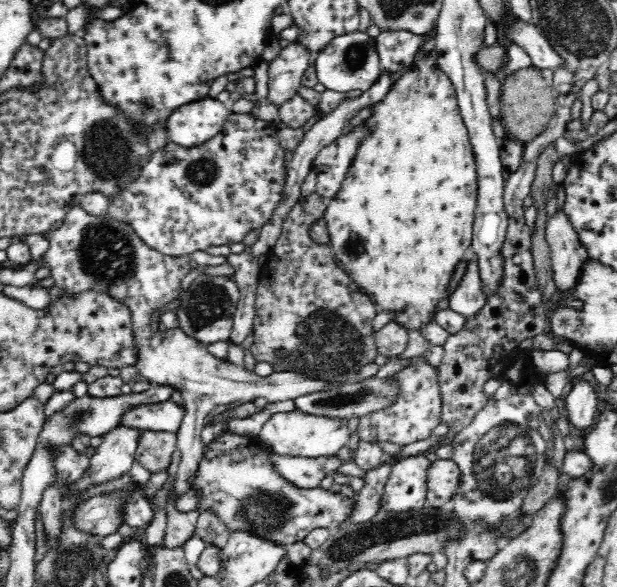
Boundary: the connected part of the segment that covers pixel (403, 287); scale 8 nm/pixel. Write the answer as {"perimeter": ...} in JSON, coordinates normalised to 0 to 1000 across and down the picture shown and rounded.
{"perimeter":[[[703,85],[690,99],[684,99],[665,126],[652,129],[635,147],[635,153],[626,160],[626,167],[619,174],[606,177],[605,196],[596,204],[603,204],[606,228],[587,242],[580,262],[577,262],[577,271],[564,290],[558,312],[554,312],[554,322],[541,337],[530,341],[524,373],[530,380],[533,419],[562,472],[585,491],[588,501],[600,509],[613,532],[629,532],[632,542],[635,542],[634,552],[642,550],[660,564],[673,562],[677,566],[703,545],[705,537],[712,532],[713,514],[728,511],[734,496],[736,467],[739,467],[742,450],[754,446],[755,433],[765,417],[776,334],[773,266],[762,239],[760,220],[746,194],[736,148],[723,124],[713,116]]]}

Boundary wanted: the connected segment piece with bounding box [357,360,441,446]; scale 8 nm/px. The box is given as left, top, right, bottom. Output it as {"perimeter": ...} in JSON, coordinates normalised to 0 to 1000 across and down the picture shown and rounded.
{"perimeter":[[[681,613],[648,630],[642,639],[652,649],[652,680],[622,702],[609,702],[609,705],[596,705],[583,712],[579,736],[587,750],[616,750],[655,760],[690,750],[699,734],[710,726],[715,700],[710,630]]]}

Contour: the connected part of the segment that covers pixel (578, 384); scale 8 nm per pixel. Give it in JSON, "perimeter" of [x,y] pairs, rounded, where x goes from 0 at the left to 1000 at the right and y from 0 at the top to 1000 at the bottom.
{"perimeter":[[[935,646],[917,676],[922,721],[937,729],[937,736],[956,736],[966,722],[969,676],[956,652]]]}

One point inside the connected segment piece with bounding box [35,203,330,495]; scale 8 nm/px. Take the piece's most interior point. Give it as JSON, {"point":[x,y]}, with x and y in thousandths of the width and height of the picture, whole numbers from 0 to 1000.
{"point":[143,429]}

